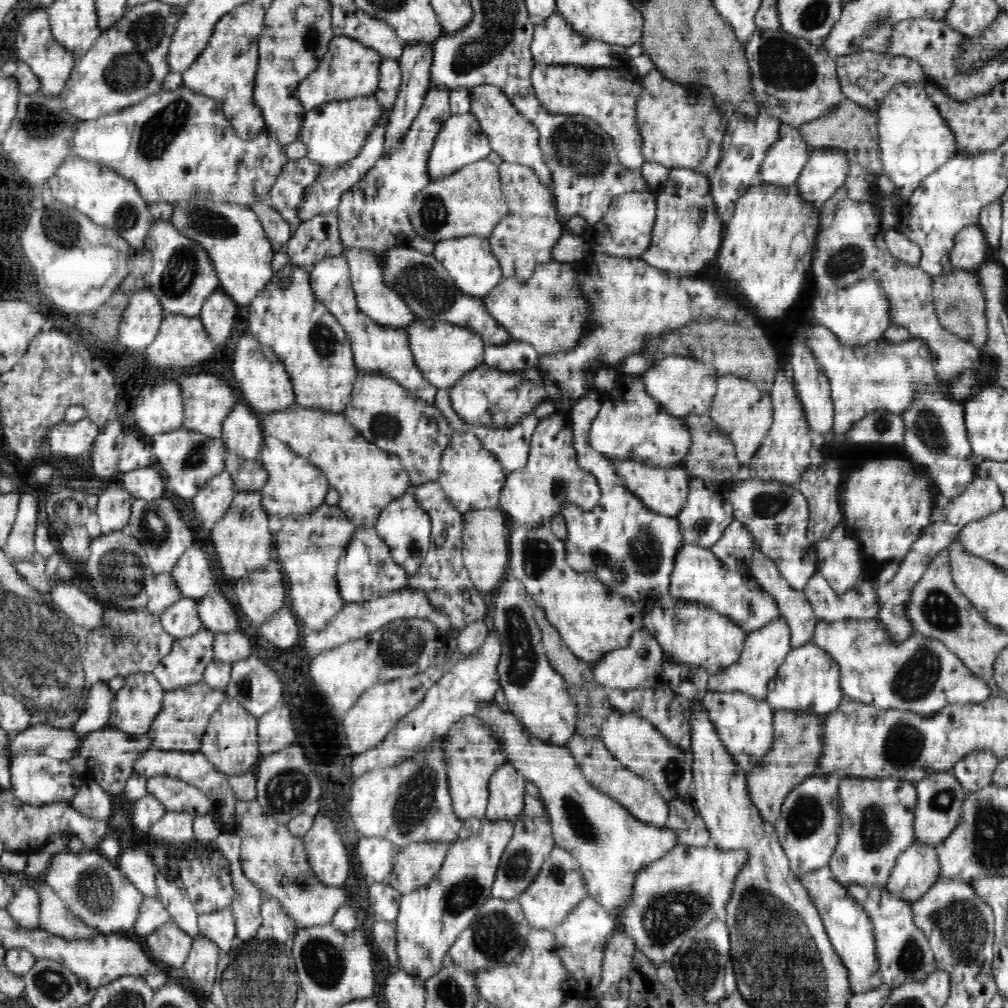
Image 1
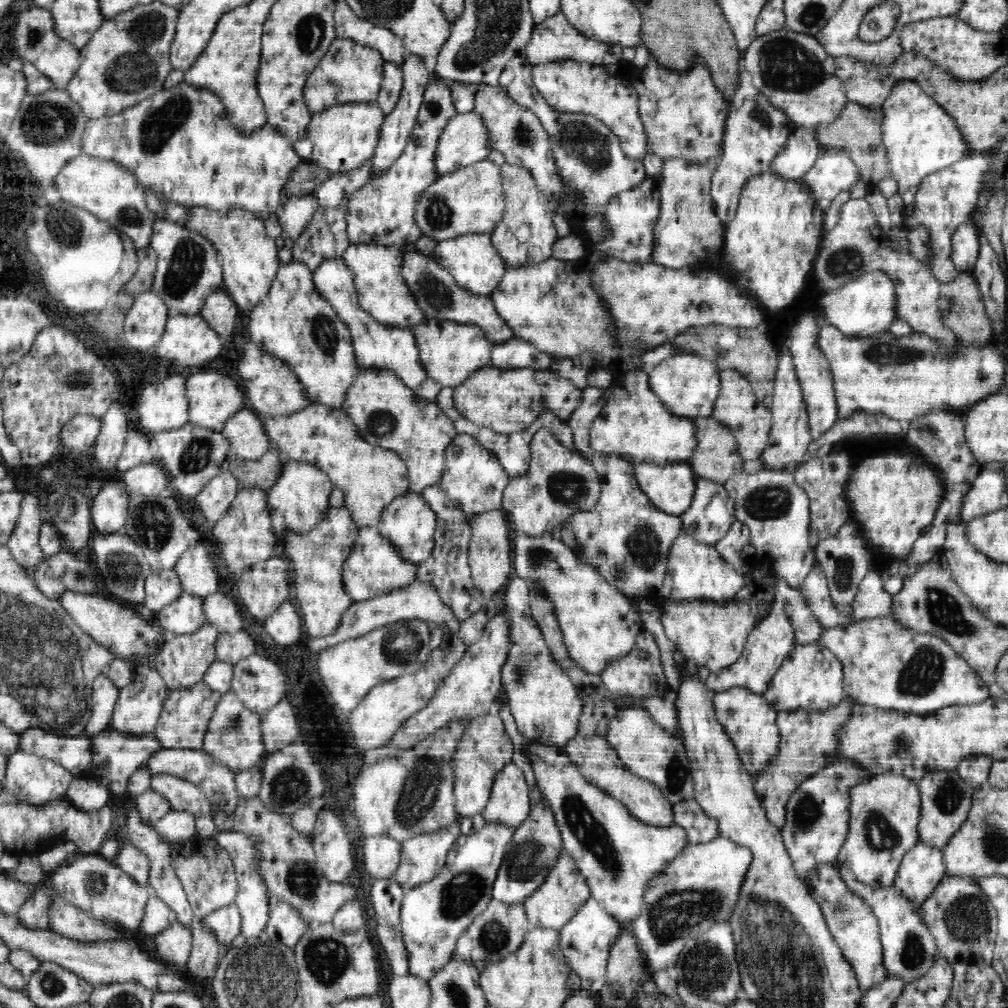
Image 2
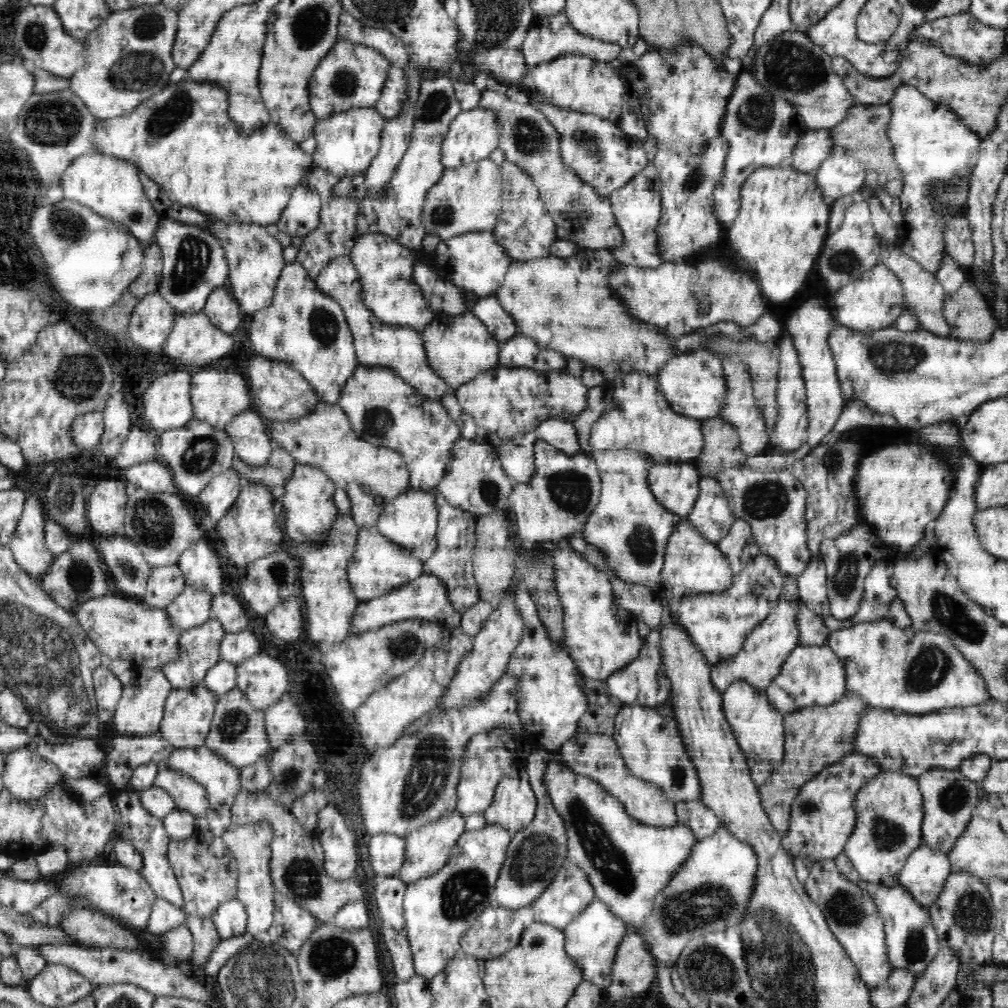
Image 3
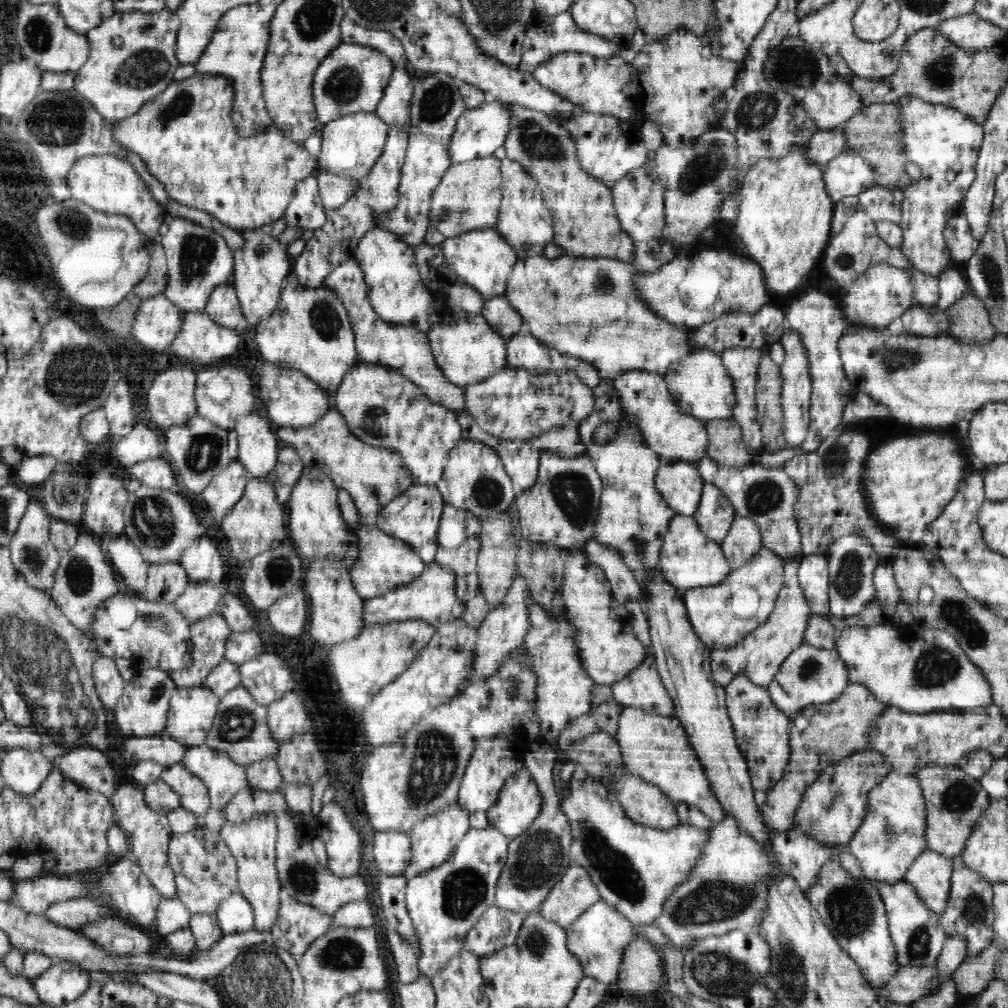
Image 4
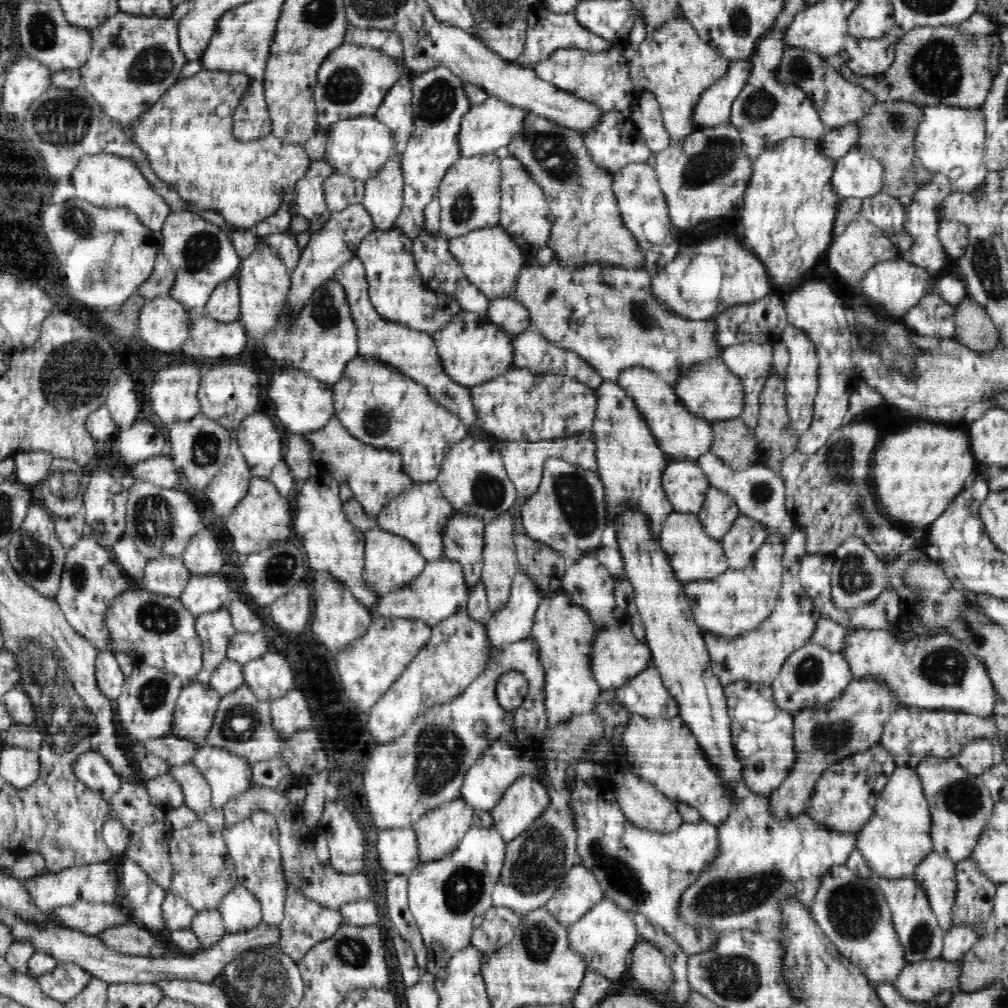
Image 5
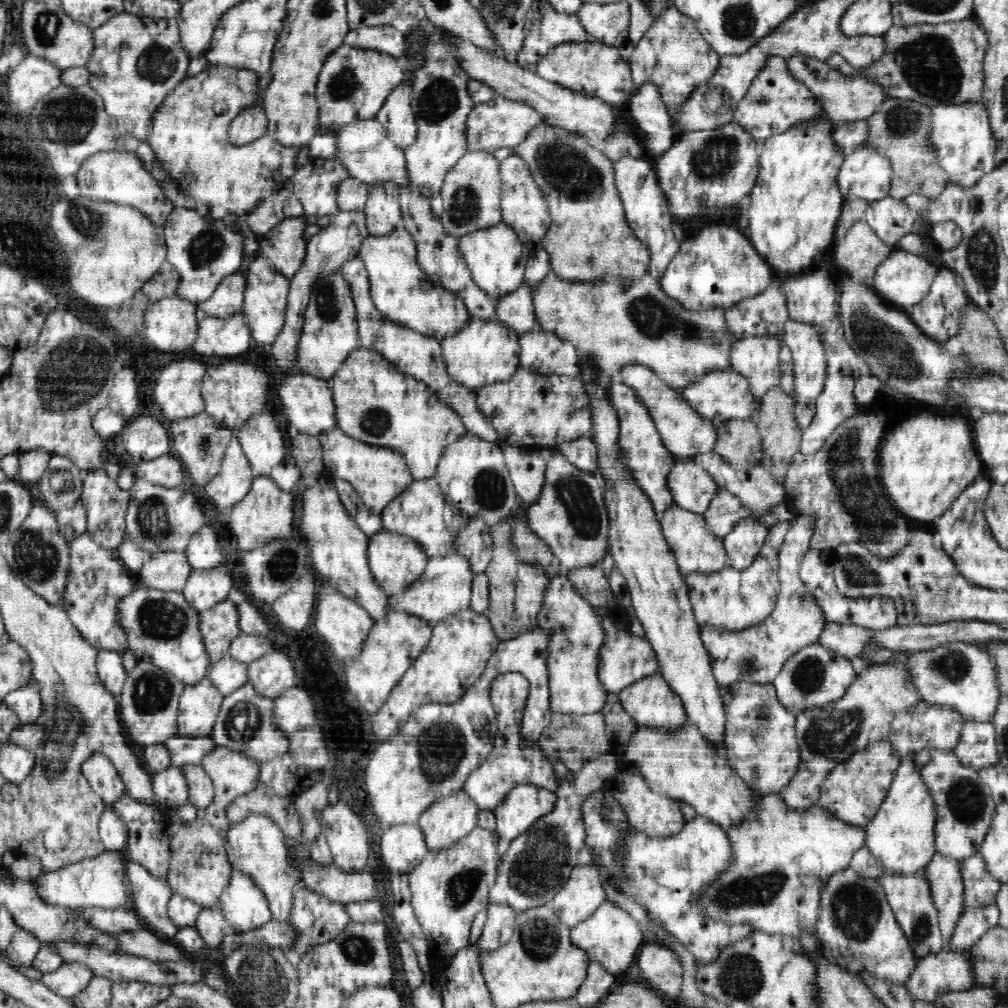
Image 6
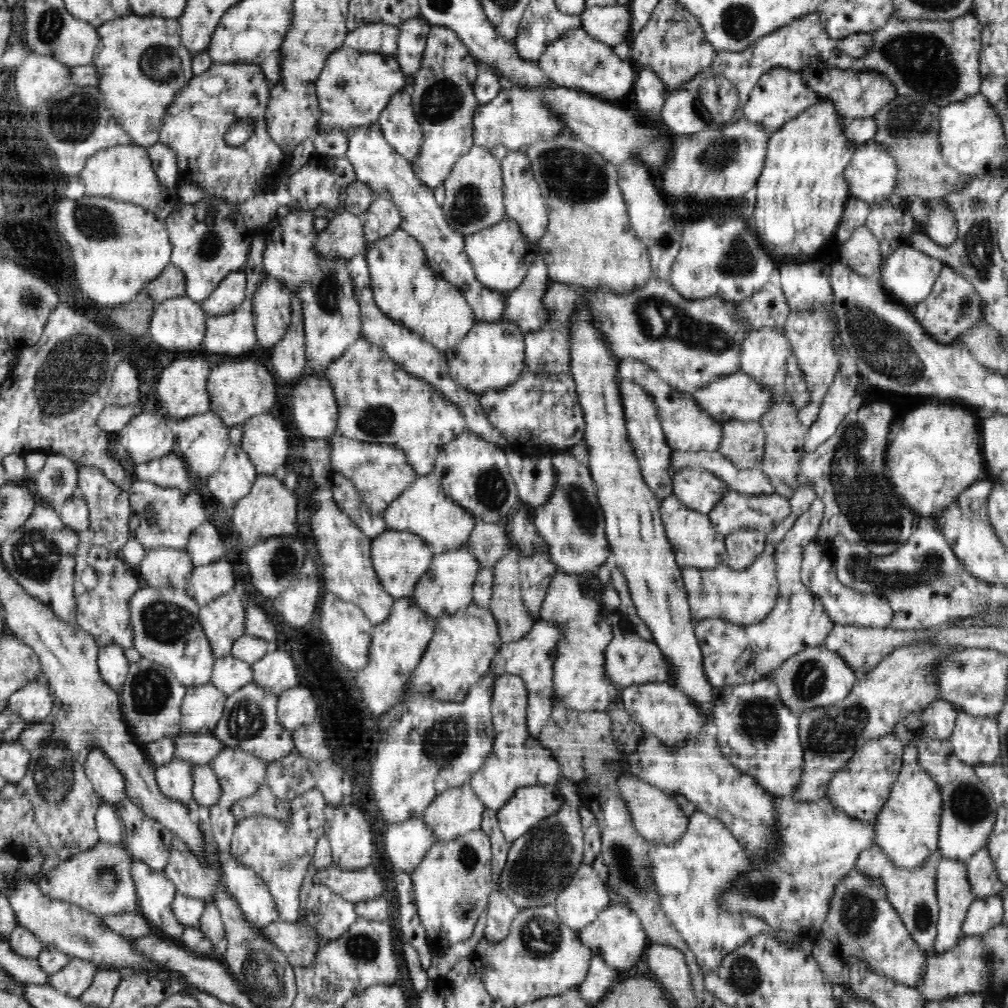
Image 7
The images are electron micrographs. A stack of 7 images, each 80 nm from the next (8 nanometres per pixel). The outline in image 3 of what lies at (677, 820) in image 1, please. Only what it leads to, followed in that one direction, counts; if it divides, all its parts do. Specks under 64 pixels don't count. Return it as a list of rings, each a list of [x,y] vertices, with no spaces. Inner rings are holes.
[[[689,800],[675,803],[679,823],[689,826],[698,841],[713,836],[722,823],[703,802]]]

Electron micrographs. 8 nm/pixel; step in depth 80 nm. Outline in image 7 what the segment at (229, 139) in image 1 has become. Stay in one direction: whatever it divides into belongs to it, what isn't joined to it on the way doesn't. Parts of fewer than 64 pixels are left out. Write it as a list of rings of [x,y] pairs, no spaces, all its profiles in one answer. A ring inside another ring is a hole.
[[[213,63],[210,69],[193,77],[182,92],[178,92],[162,119],[158,135],[160,142],[170,144],[176,152],[182,178],[192,180],[206,192],[236,205],[263,192],[266,184],[287,172],[289,156],[272,141],[265,121],[272,87],[258,64]],[[242,119],[252,121],[250,139],[241,146],[228,145],[226,131]]]

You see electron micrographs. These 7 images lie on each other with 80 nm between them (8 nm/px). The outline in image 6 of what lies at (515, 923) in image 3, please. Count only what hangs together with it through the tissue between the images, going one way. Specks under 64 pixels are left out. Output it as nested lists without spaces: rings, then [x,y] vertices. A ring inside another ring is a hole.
[[[490,903],[487,920],[476,946],[493,951],[506,944],[513,934],[517,913],[509,904]]]

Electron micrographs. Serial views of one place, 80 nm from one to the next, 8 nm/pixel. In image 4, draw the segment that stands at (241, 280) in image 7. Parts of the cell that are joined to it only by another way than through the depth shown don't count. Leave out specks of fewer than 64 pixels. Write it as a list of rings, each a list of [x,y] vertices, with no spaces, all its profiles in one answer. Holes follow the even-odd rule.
[[[232,283],[218,285],[210,294],[205,312],[209,317],[226,328],[236,328],[243,314],[237,292]]]

